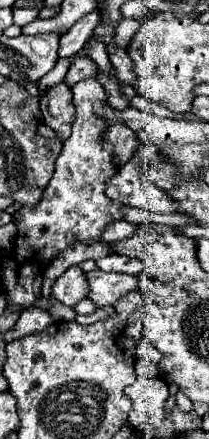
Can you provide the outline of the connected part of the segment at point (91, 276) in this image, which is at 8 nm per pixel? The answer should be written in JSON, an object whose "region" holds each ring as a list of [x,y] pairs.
{"region":[[[100,269],[86,273],[90,283],[90,299],[98,307],[116,305],[118,299],[128,295],[128,291],[136,291],[140,285],[138,275],[124,275],[124,273],[104,273]]]}

